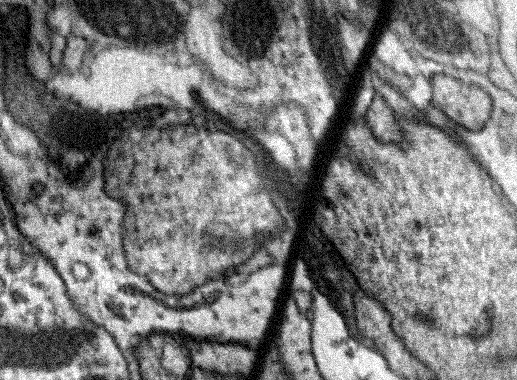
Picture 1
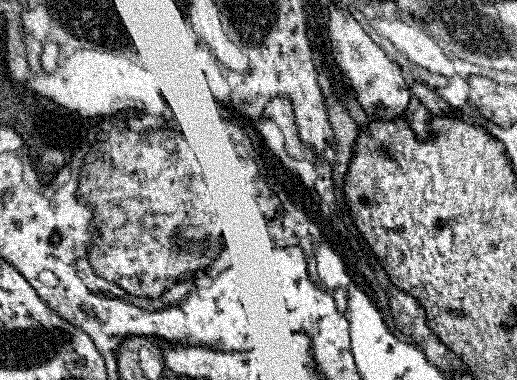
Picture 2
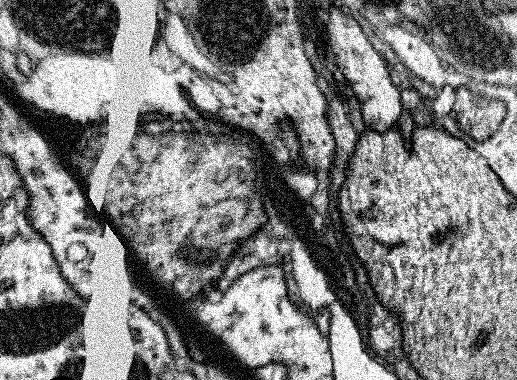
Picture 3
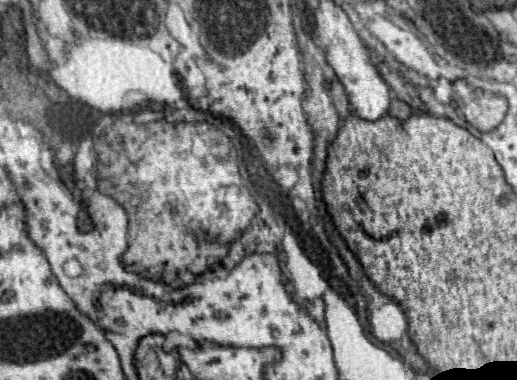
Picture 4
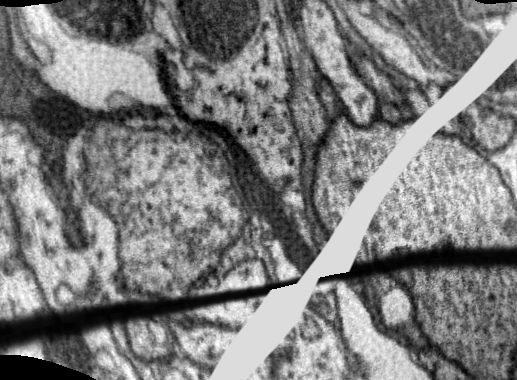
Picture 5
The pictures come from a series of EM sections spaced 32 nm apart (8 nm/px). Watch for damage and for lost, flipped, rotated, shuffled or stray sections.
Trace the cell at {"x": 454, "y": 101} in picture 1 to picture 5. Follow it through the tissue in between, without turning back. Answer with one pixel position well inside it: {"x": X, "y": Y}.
{"x": 491, "y": 130}

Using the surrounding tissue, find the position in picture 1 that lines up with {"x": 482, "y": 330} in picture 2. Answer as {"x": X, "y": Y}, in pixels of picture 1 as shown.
{"x": 448, "y": 336}

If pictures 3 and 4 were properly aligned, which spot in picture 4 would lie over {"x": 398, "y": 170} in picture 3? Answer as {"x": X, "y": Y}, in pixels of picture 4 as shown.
{"x": 391, "y": 161}

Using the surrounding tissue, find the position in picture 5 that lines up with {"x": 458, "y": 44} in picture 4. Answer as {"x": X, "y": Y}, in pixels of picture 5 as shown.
{"x": 448, "y": 49}

